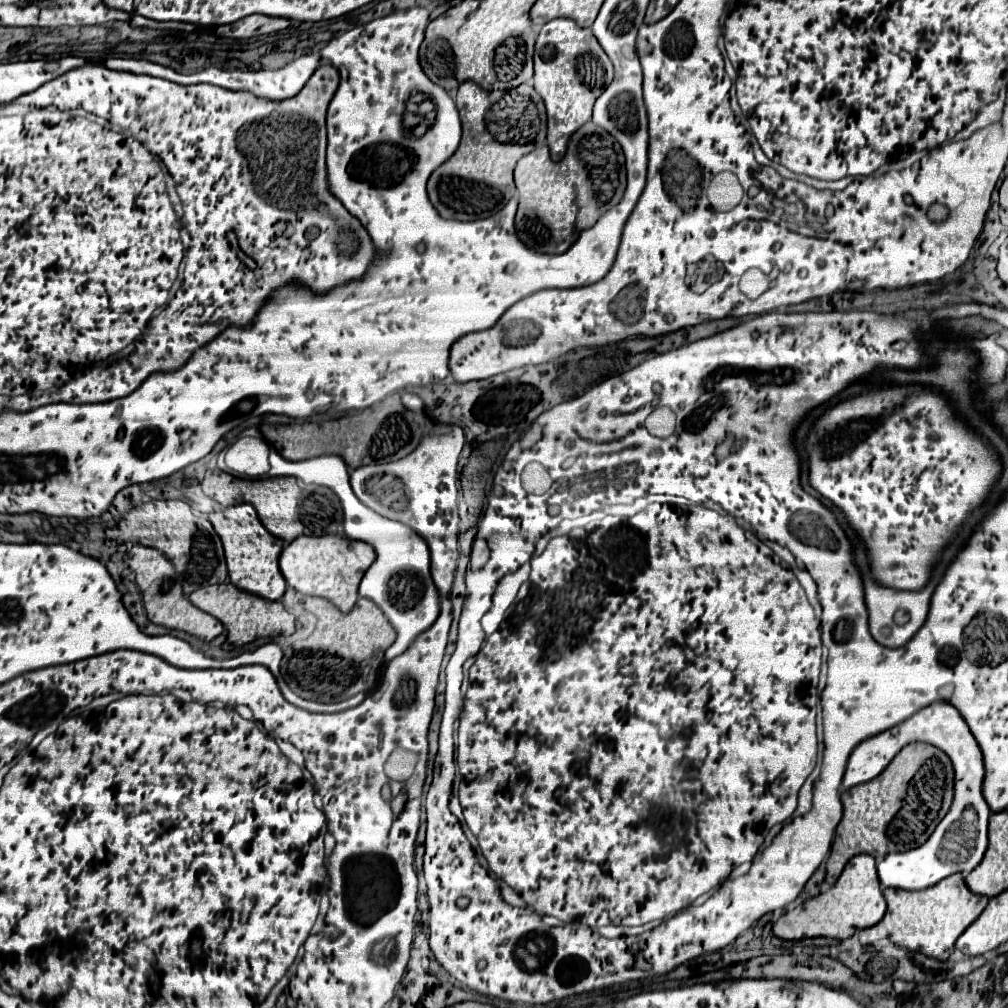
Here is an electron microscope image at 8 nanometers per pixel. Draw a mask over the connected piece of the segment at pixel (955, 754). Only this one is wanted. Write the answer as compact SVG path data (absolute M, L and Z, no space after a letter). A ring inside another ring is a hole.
M934 702L922 710L918 710L908 720L868 738L862 740L850 754L846 774L842 780L844 790L868 782L876 778L890 760L910 742L928 742L938 746L948 754L954 764L954 802L950 812L944 816L944 822L938 824L934 834L918 848L888 854L884 860L876 864L878 878L888 888L902 888L902 890L924 890L934 886L942 878L960 872L962 876L970 874L982 860L986 846L988 846L988 816L992 814L988 802L982 796L982 782L984 782L984 762L982 750L974 740L968 724L960 716L960 712L950 702Z

